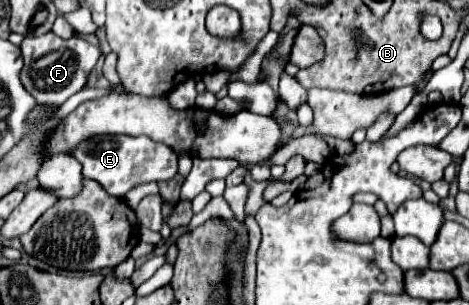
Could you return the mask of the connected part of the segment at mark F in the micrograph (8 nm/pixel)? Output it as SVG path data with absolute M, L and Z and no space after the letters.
M55 33L41 35L39 39L25 37L23 43L21 43L21 53L23 53L23 61L25 61L25 65L21 69L21 83L23 83L23 87L35 97L37 103L59 103L59 105L63 105L73 93L77 93L77 91L81 91L85 87L87 77L89 77L91 69L95 67L97 59L101 55L99 49L95 45L87 43L85 39L77 37L77 39L67 39L65 41L65 39L57 37Z

